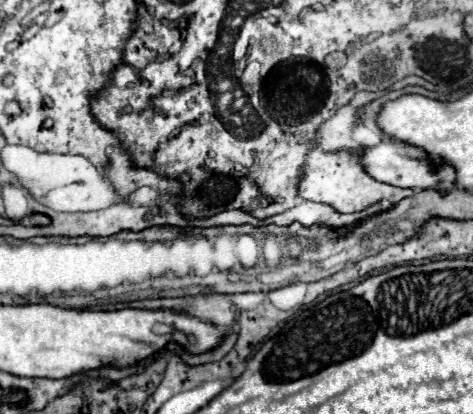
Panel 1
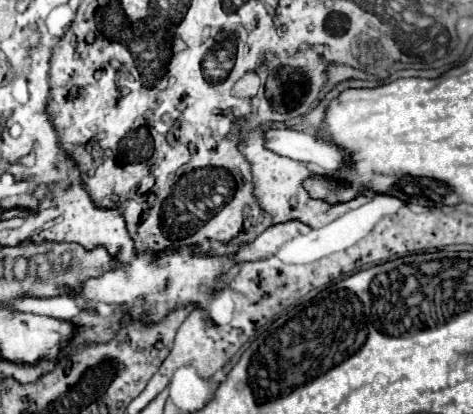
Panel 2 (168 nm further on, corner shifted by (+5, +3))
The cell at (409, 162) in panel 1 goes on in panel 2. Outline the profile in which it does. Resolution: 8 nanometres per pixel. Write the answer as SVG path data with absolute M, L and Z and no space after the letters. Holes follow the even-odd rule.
M283 125L267 129L263 133L263 145L265 145L265 149L269 149L277 155L291 157L291 159L303 161L303 163L313 163L313 165L321 167L325 173L337 171L343 165L347 165L345 153L333 141L315 139L307 133L293 131Z

